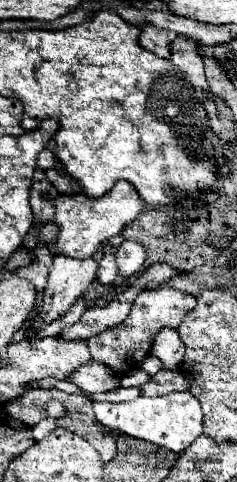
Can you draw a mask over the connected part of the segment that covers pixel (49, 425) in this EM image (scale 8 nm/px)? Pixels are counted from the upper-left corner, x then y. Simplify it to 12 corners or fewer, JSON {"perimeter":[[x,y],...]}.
{"perimeter":[[44,418],[32,428],[36,440],[46,438],[54,428],[54,418]]}

